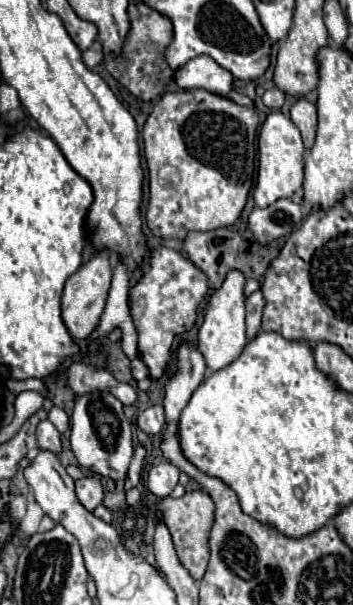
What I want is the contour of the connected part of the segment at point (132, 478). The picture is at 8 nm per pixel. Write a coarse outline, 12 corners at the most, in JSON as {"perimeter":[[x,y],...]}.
{"perimeter":[[137,445],[125,491],[139,483],[145,449]]}

